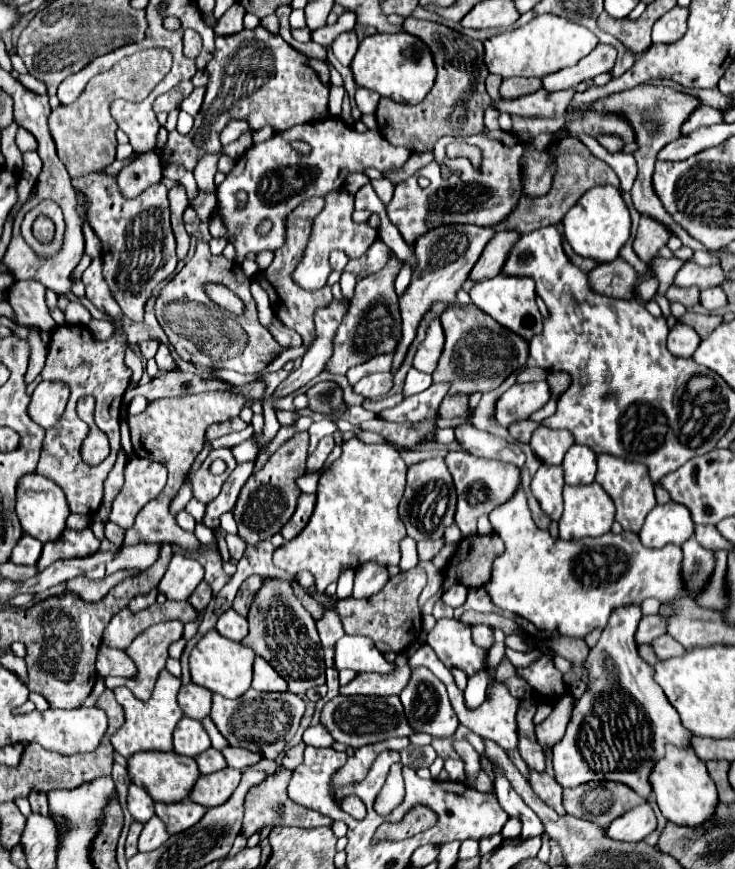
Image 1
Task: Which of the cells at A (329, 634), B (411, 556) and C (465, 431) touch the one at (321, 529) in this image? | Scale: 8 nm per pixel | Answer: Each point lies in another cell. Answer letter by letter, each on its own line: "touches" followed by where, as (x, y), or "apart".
A: touches (318, 590)
B: touches (400, 550)
C: apart

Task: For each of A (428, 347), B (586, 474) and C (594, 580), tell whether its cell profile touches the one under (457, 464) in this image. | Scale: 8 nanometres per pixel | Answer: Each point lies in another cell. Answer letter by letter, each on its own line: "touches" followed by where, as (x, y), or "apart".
A: apart
B: apart
C: touches (506, 500)

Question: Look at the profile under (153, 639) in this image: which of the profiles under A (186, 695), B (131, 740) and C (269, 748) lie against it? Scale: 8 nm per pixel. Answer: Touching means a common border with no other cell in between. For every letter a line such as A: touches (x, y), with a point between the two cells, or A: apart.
A: apart
B: touches (133, 693)
C: apart

